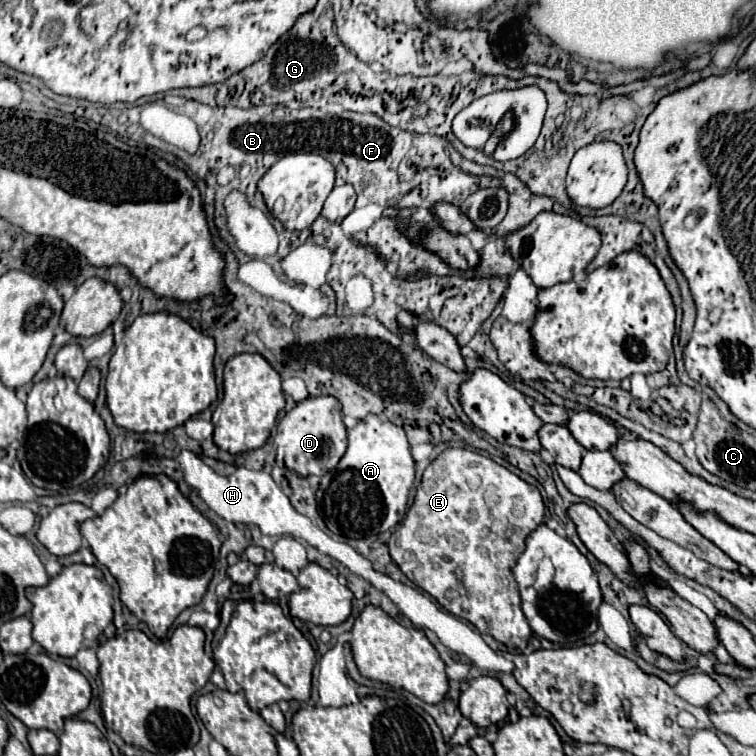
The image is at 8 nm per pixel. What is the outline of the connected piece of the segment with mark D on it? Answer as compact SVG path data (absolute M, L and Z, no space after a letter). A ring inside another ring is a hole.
M307 397L297 403L277 425L275 445L285 453L285 467L307 477L335 469L347 447L347 431L341 419L341 403L335 397Z

